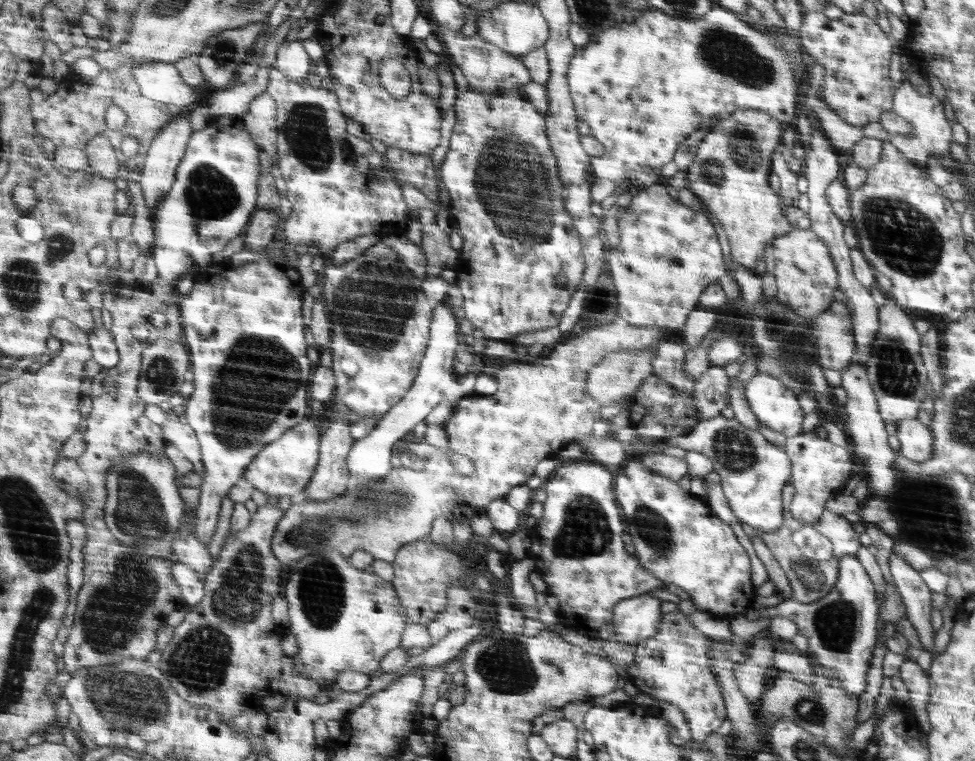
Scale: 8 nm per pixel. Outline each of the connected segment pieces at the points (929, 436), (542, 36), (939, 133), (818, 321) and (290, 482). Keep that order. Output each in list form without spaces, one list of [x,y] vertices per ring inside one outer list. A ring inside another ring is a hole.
[[[904,419],[896,423],[897,437],[900,441],[899,454],[902,454],[904,458],[912,460],[912,462],[926,462],[933,457],[936,452],[933,449],[934,446],[934,435],[933,431],[930,430],[928,425],[924,426],[920,419]]]
[[[507,1],[475,16],[477,35],[486,42],[494,44],[503,52],[514,56],[524,56],[541,49],[549,40],[549,23],[540,8],[528,4],[528,1]]]
[[[902,80],[900,86],[894,91],[893,109],[891,112],[900,116],[904,121],[910,122],[910,126],[912,126],[914,131],[906,135],[891,135],[887,139],[890,142],[894,142],[894,146],[898,146],[898,150],[902,150],[906,154],[906,158],[910,158],[910,160],[916,158],[916,162],[920,166],[927,164],[927,160],[932,154],[948,156],[950,160],[953,160],[951,153],[954,145],[952,143],[951,125],[944,115],[941,94],[935,85],[933,85],[933,88],[933,93],[924,96],[924,94],[914,90],[909,80]]]
[[[834,300],[830,308],[815,318],[812,336],[817,338],[817,362],[822,368],[842,373],[856,356],[856,343],[847,303]]]
[[[306,423],[296,425],[277,441],[265,445],[254,457],[252,464],[244,472],[246,481],[252,488],[261,490],[272,499],[304,492],[320,462],[320,442],[320,430],[316,426]]]

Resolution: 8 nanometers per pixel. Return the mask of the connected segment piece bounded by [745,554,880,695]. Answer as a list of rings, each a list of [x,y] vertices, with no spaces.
[[[846,554],[841,557],[840,572],[834,589],[823,598],[810,604],[802,604],[796,599],[786,599],[776,606],[766,606],[761,609],[750,609],[746,611],[746,620],[762,620],[762,618],[786,617],[790,618],[798,627],[798,634],[808,638],[808,652],[818,667],[824,670],[830,670],[836,680],[840,682],[840,688],[850,694],[861,695],[868,688],[868,668],[870,660],[876,650],[876,638],[878,638],[878,602],[876,588],[873,580],[870,579],[865,566],[861,564],[856,555]]]

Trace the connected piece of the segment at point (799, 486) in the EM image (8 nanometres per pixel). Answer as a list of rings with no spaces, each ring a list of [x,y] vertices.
[[[810,431],[787,438],[784,447],[793,459],[793,481],[790,482],[794,487],[794,498],[790,504],[793,518],[803,525],[814,525],[820,520],[829,496],[838,495],[840,485],[855,478],[854,453],[850,454],[845,446],[830,442],[828,437],[822,438]]]

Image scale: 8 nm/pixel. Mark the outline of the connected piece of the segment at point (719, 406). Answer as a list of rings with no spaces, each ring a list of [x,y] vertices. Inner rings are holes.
[[[711,365],[694,384],[694,403],[700,420],[720,416],[722,410],[729,406],[729,377],[722,366]]]

